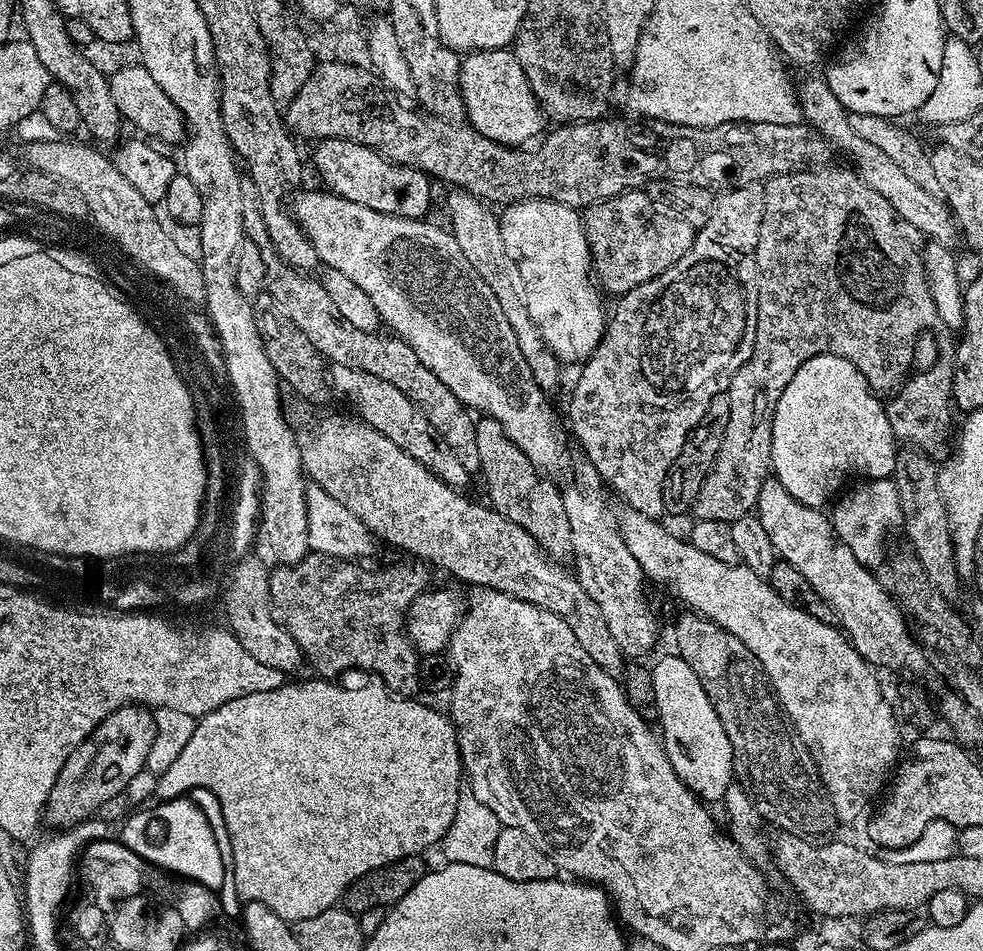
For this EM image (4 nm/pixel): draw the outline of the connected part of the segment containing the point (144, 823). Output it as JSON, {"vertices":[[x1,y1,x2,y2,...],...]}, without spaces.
{"vertices":[[186,798,164,800,160,805,131,813,122,824,121,841,145,861,177,877,201,882,210,890,219,891,228,876,216,836,201,808]]}

